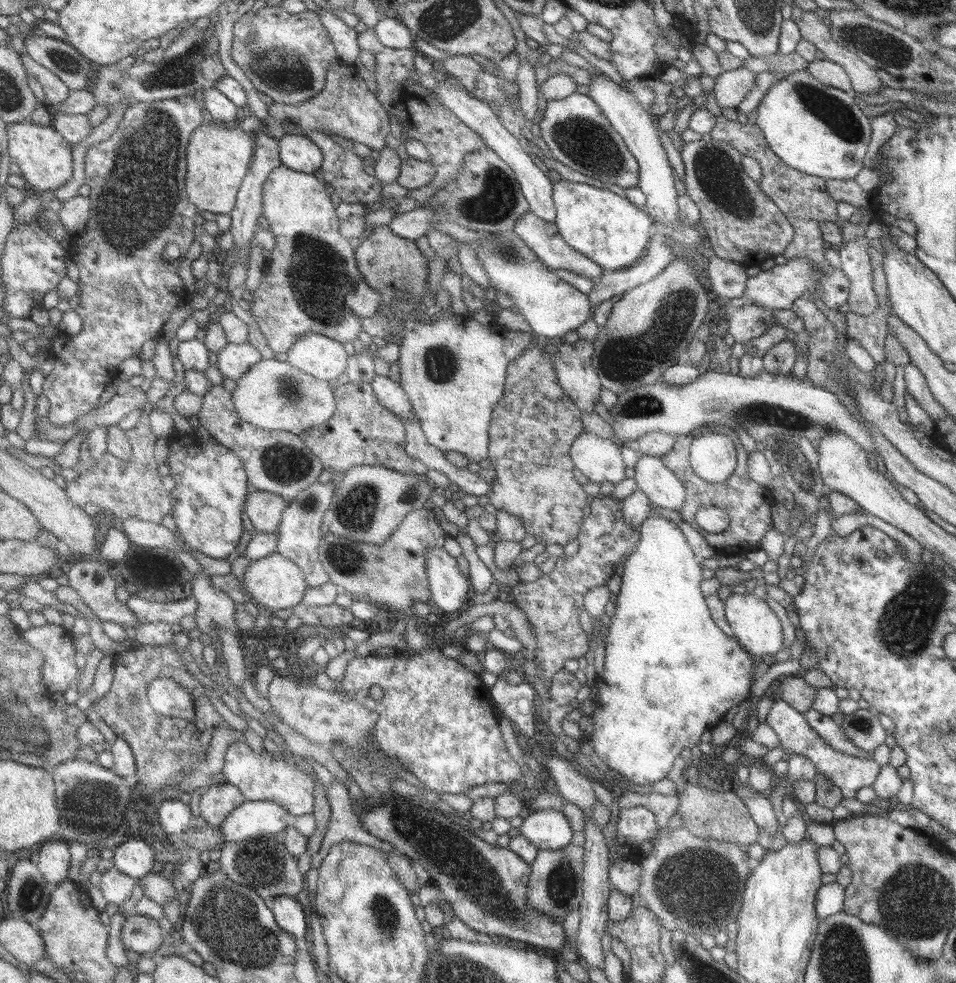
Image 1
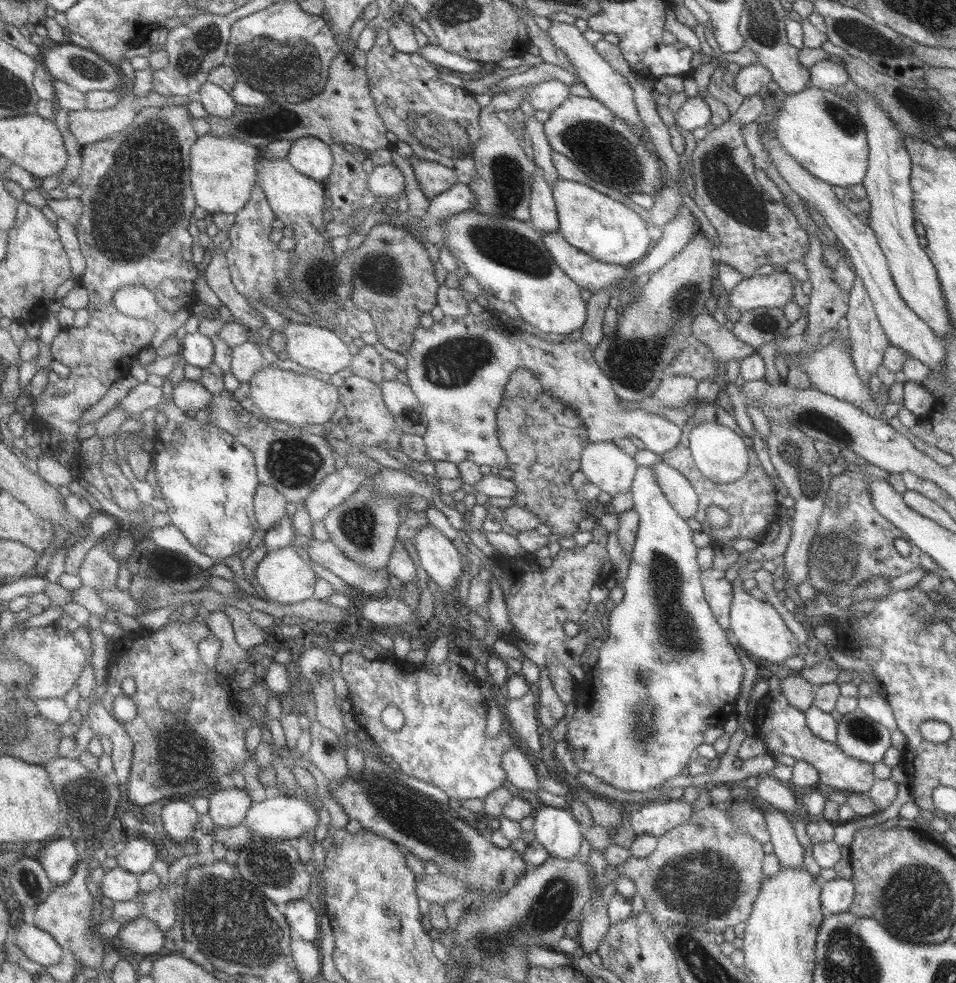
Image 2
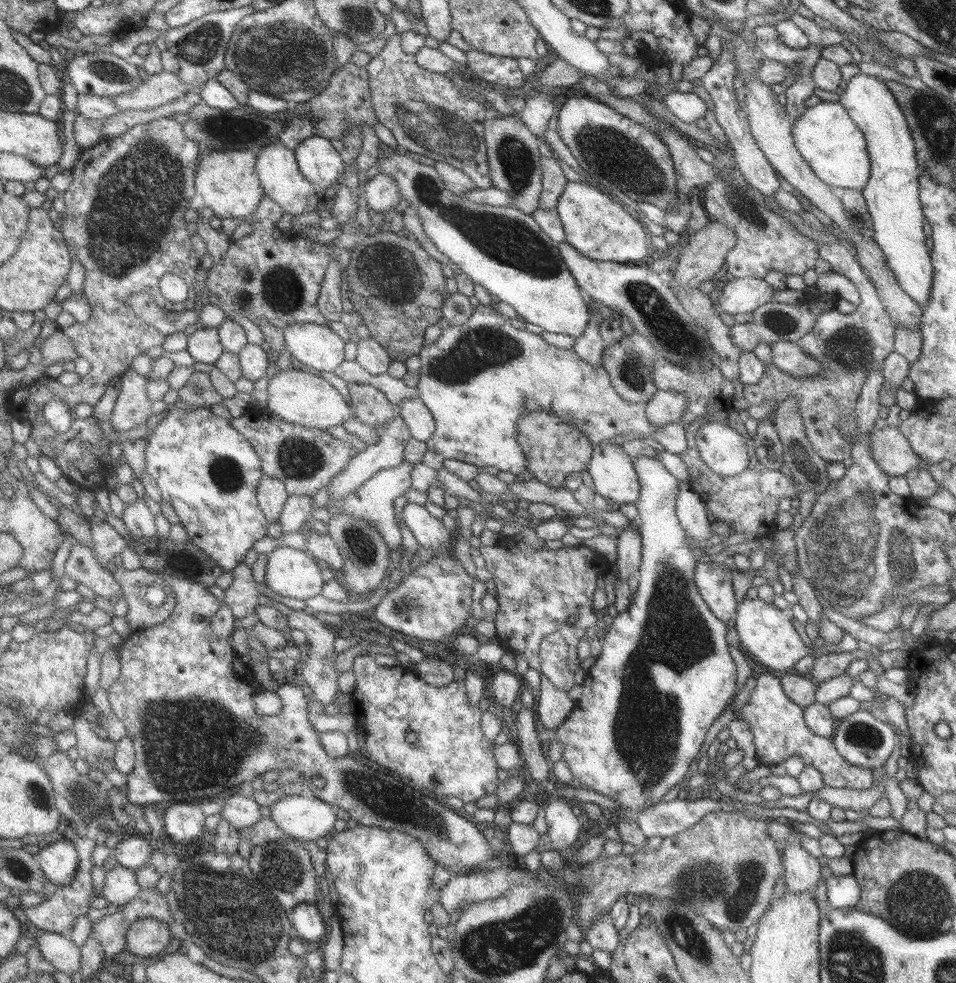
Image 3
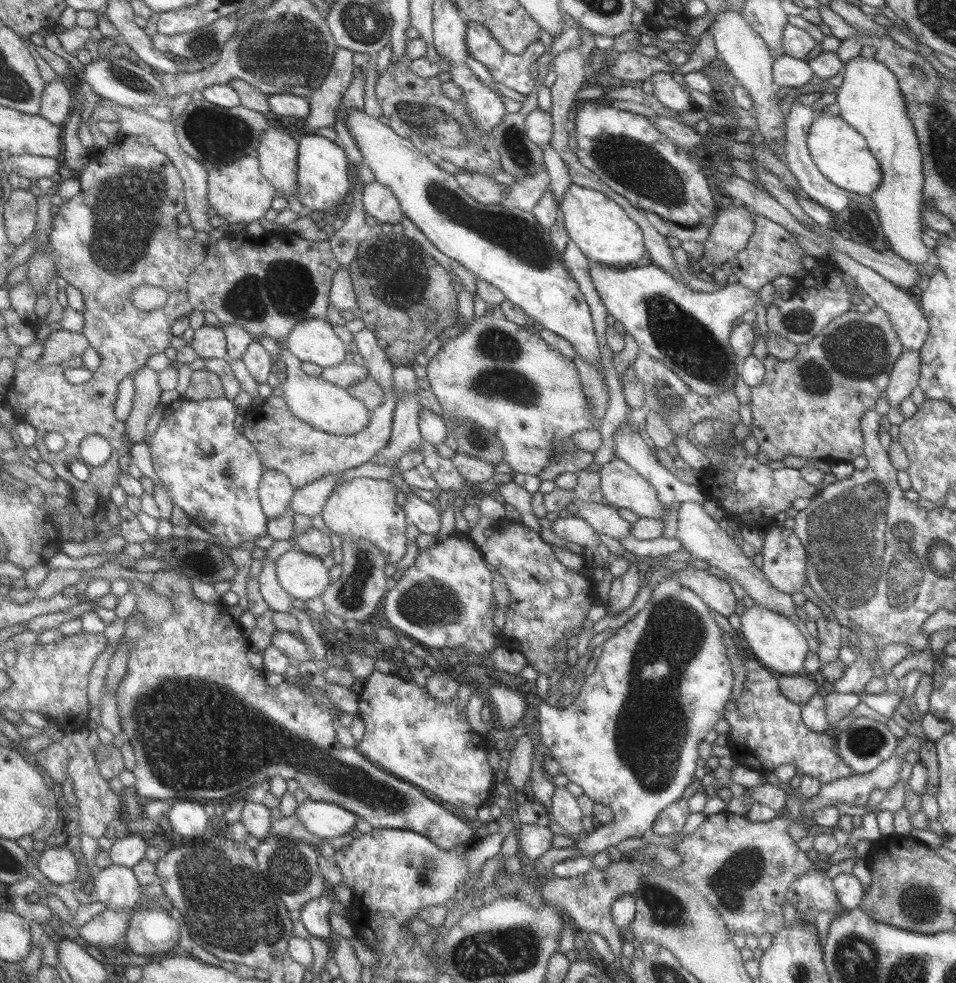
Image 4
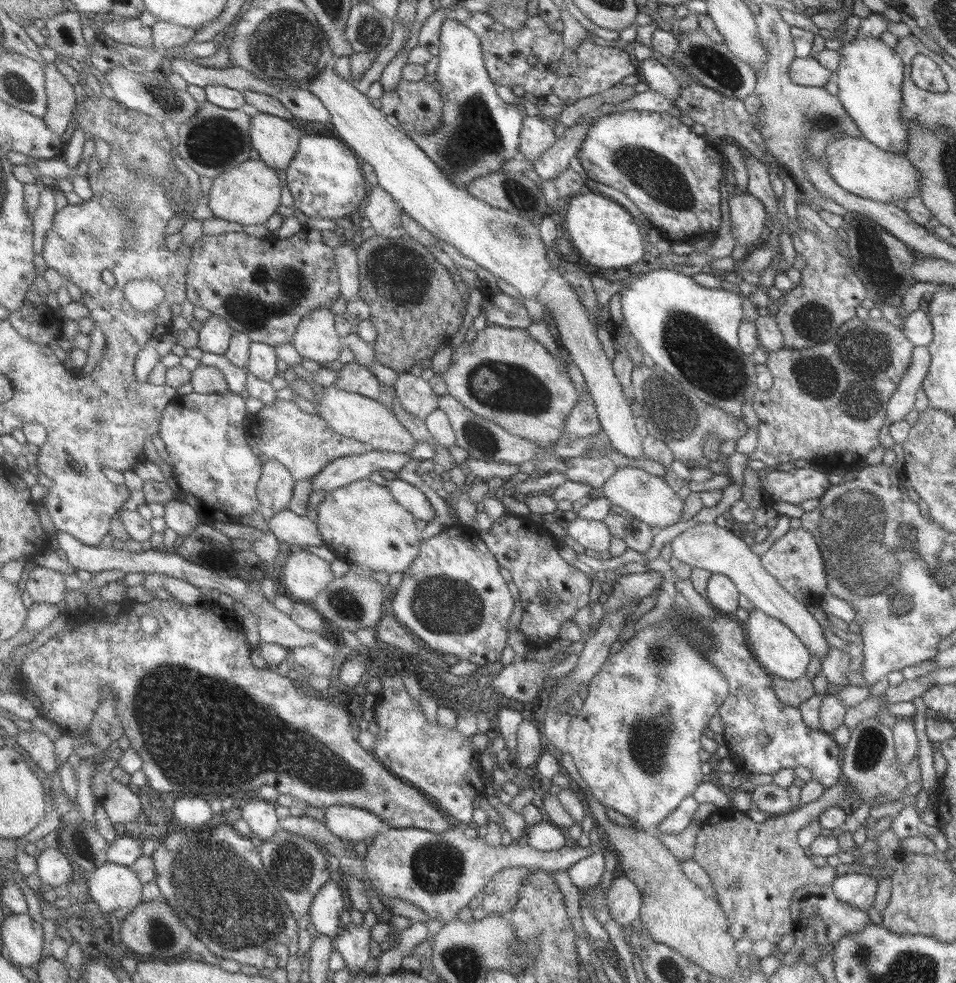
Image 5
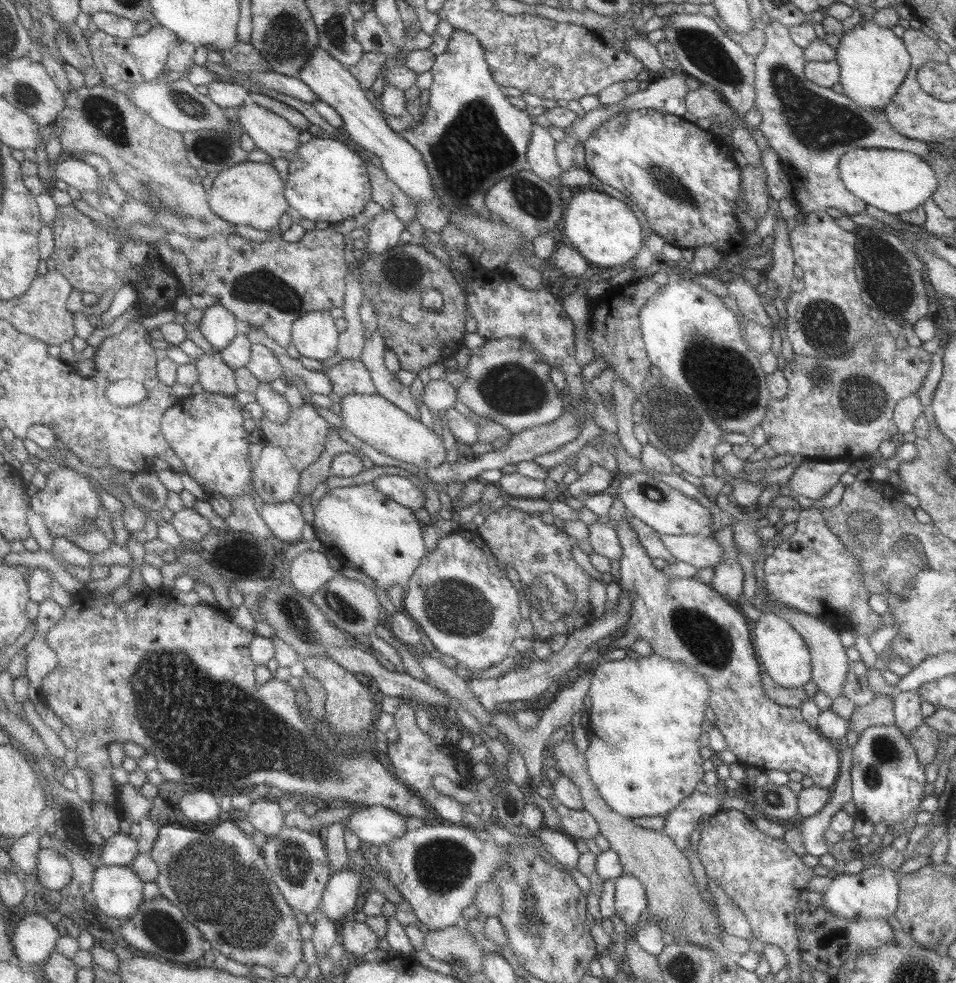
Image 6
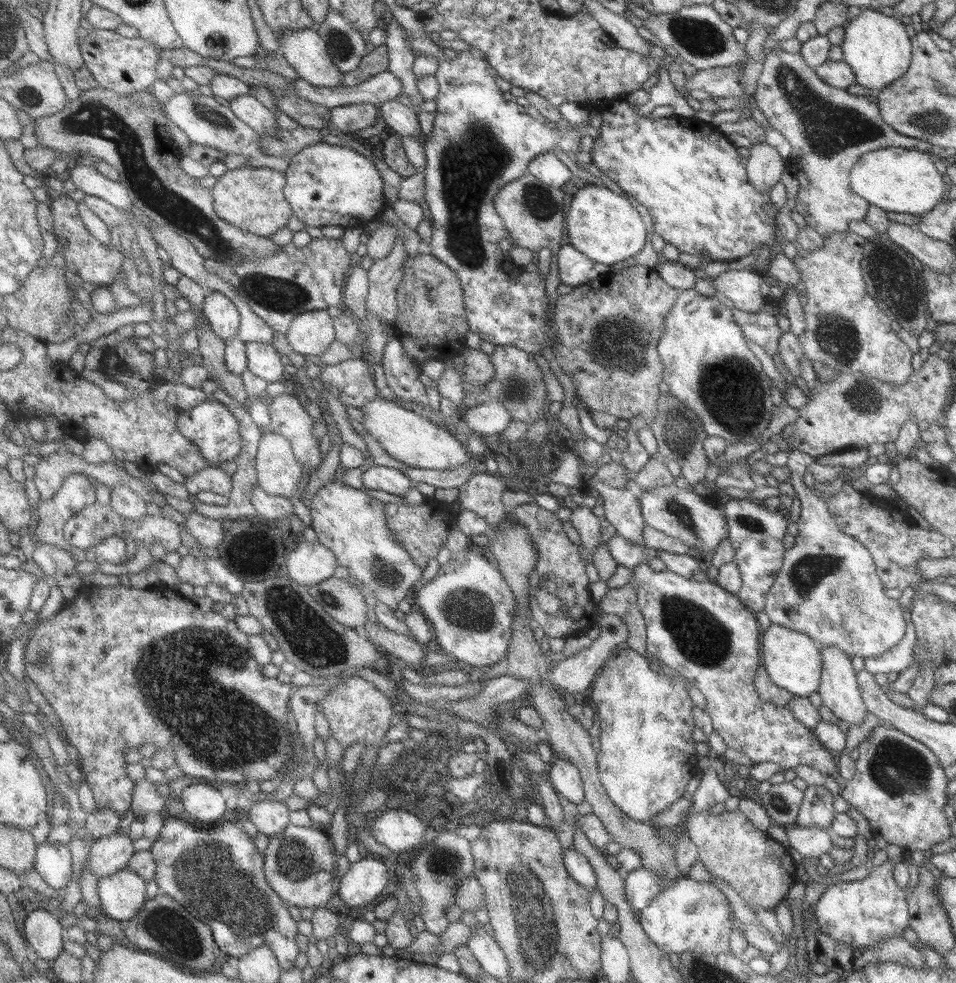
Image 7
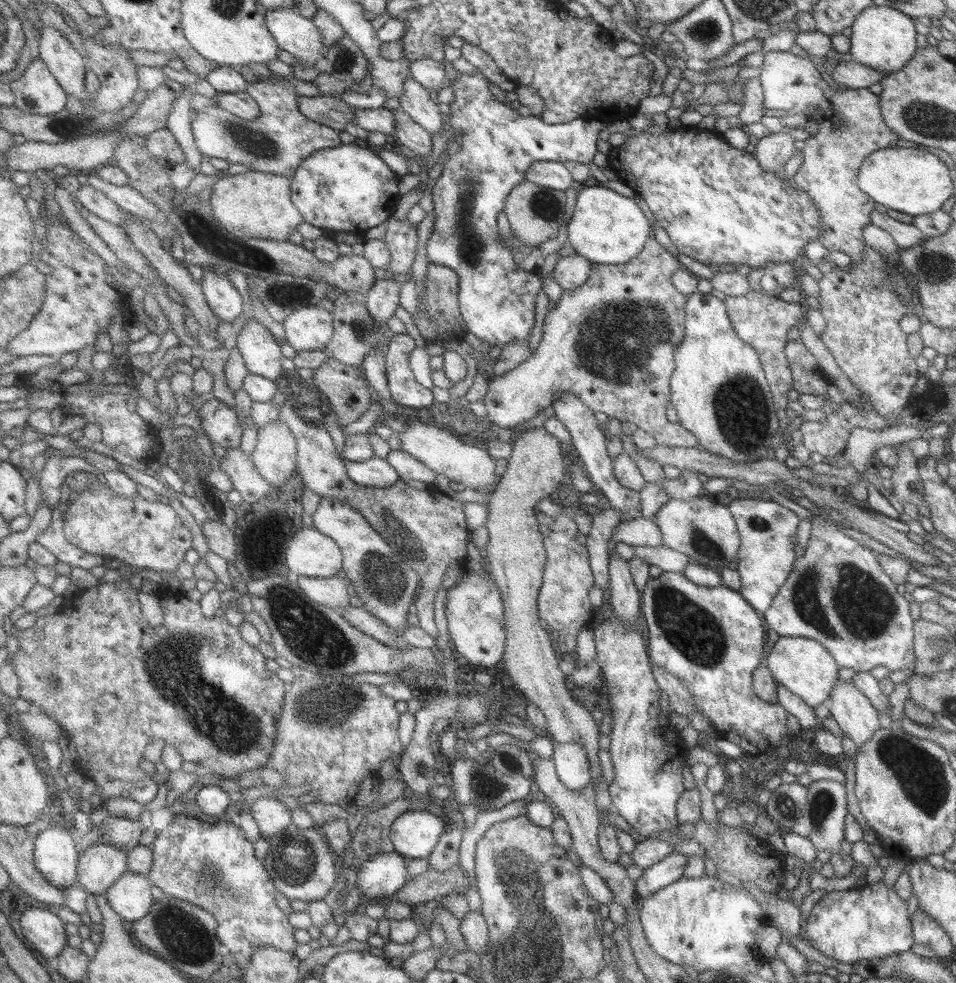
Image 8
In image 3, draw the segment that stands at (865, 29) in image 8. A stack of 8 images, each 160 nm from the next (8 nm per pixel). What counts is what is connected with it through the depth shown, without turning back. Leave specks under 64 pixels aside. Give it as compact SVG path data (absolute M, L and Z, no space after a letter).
M860 72L849 78L840 94L838 103L845 108L847 116L861 131L865 139L869 177L860 192L873 226L873 243L882 252L884 262L895 277L899 289L922 309L929 298L929 292L931 292L932 266L929 249L924 244L925 238L922 232L924 218L918 200L918 179L921 167L915 157L914 140L910 135L905 117L894 99L893 93L885 86L885 83L877 77Z

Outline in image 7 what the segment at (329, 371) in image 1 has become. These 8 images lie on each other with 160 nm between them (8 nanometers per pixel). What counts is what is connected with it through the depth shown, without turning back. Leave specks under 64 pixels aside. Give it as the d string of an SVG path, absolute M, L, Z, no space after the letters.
M326 311L305 312L293 319L286 335L299 354L320 357L336 340L335 318Z

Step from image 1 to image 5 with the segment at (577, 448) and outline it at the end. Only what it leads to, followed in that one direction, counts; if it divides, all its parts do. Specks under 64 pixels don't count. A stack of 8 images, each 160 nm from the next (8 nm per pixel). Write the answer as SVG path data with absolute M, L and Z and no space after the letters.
M629 465L623 468L617 467L615 472L603 482L601 496L653 530L675 524L681 518L681 510L683 510L683 501L662 477L650 475L642 469Z

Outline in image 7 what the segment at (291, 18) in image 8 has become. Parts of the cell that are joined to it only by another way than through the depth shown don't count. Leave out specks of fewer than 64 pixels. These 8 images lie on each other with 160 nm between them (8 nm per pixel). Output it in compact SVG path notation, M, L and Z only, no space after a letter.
M317 27L297 29L285 33L279 40L285 58L289 64L305 79L307 82L318 87L337 88L343 87L343 72L337 68L333 62L332 56L328 51L328 44Z

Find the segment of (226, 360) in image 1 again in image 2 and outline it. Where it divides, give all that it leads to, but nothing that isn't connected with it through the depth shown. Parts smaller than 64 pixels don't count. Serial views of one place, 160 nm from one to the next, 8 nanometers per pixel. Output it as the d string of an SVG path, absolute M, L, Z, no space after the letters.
M244 342L233 348L232 373L241 381L249 383L267 362L256 343Z

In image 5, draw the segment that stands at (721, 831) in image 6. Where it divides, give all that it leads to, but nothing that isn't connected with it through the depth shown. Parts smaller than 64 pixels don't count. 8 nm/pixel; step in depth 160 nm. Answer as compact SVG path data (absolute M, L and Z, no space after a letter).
M835 784L824 789L817 800L803 806L796 806L787 814L770 816L761 823L751 821L746 813L726 807L716 808L703 822L696 832L692 860L709 875L717 893L717 902L727 920L729 935L735 941L745 938L752 941L768 940L771 944L777 944L781 936L792 931L789 907L793 893L809 884L830 886L836 877L835 868L829 865L822 867L813 865L810 857L807 857L797 844L796 832L806 824L815 821L824 808L849 802L854 806L858 803L858 796L853 791L853 787L850 785L849 789Z

